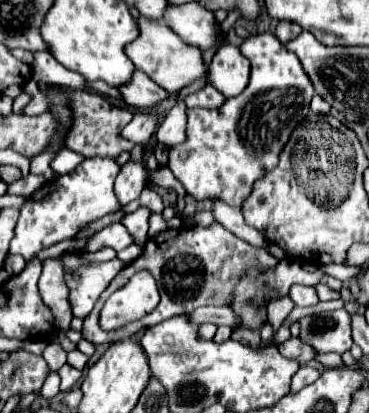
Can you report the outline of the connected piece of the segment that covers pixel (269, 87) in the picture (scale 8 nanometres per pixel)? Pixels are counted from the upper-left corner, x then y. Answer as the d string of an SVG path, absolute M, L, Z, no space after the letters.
M251 34L239 48L251 62L251 80L247 88L239 96L227 98L225 106L217 110L187 110L187 142L169 150L171 172L195 200L221 198L231 206L241 206L241 202L251 194L253 182L271 172L273 166L277 166L281 148L289 140L297 122L307 116L309 102L315 94L313 84L309 82L309 76L305 74L299 58L293 52L285 50L285 46L273 34Z

